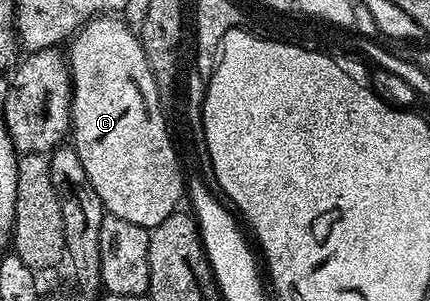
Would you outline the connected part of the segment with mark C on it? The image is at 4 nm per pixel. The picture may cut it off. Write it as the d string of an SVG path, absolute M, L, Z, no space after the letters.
M99 16L91 18L77 34L69 39L68 65L70 67L70 80L72 93L70 96L70 124L72 127L72 145L80 156L80 164L84 164L84 172L88 172L88 180L92 180L92 189L96 196L100 196L105 213L120 216L120 220L132 220L132 224L140 224L147 228L153 228L160 224L169 214L179 209L178 201L184 198L184 175L178 167L180 165L179 151L171 141L171 133L166 125L165 116L162 115L161 100L158 98L156 80L152 76L152 68L146 59L146 53L142 47L141 37L126 22L121 22L118 16Z

